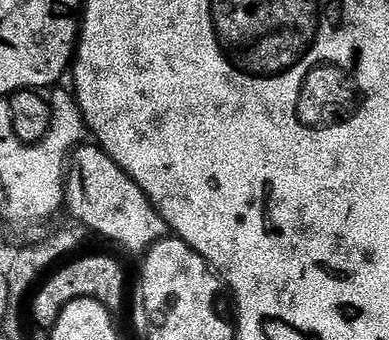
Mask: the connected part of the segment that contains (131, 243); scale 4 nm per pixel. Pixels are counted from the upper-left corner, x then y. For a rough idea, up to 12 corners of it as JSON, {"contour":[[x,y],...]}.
{"contour":[[94,143],[74,150],[65,212],[137,255],[167,236],[144,191]]}

